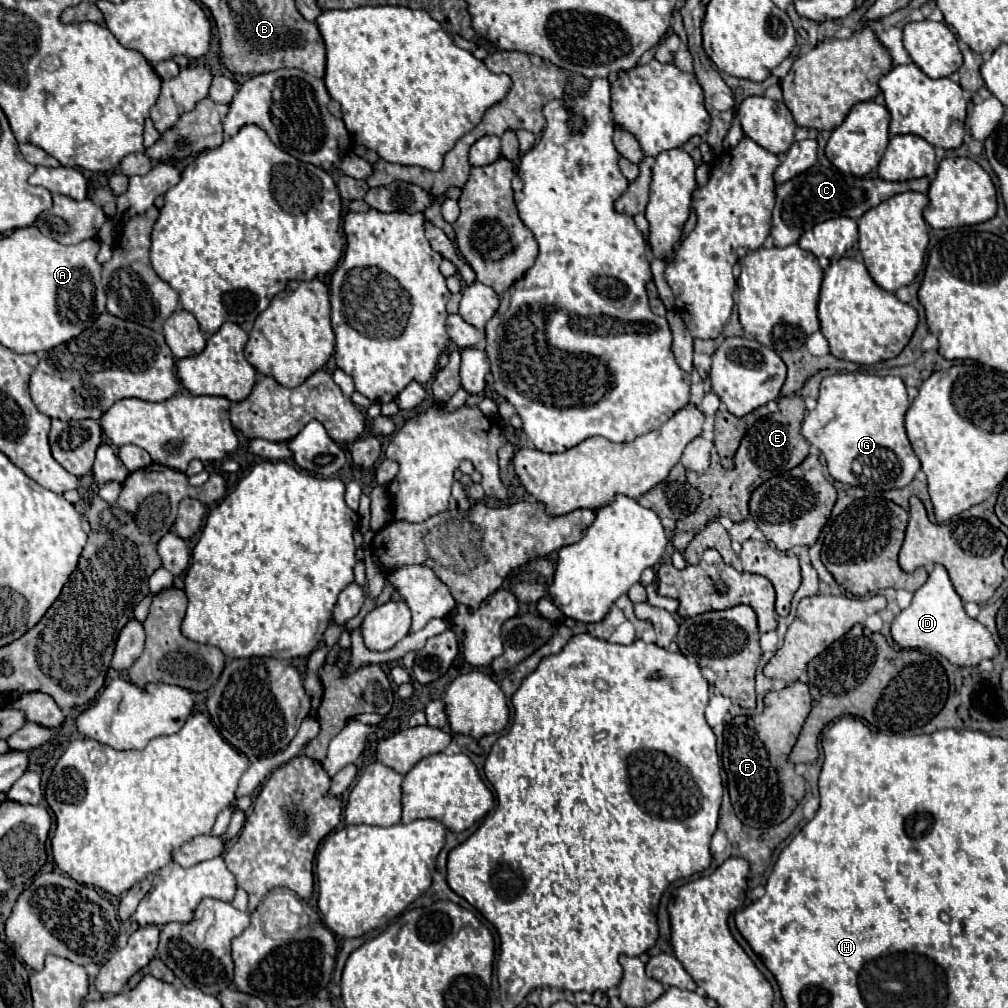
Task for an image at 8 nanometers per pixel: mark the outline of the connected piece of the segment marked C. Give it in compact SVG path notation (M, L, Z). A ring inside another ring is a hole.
M815 164L807 172L777 186L777 204L773 208L773 218L771 218L771 238L775 246L789 246L789 244L795 244L799 236L805 230L813 228L813 224L817 222L831 220L833 216L859 218L869 208L877 206L879 202L899 192L915 190L915 192L927 194L927 188L929 188L929 178L917 178L907 182L887 182L881 178L857 178L851 174L845 176L835 168L825 168L821 164Z

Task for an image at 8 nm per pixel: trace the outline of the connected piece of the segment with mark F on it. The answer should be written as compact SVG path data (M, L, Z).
M793 682L781 690L767 692L765 696L765 710L755 716L737 716L733 718L727 728L725 728L725 750L723 750L723 766L727 772L727 786L729 786L729 796L733 810L737 818L749 826L749 828L771 828L781 824L783 820L789 818L793 808L799 804L799 800L805 796L805 780L793 772L793 764L787 760L801 726L811 710L811 696L809 688L803 682Z

